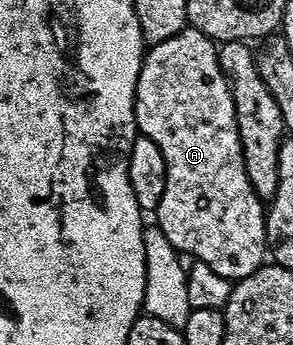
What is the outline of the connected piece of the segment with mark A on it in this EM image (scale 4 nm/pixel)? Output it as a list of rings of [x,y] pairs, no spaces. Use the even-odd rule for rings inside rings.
[[[186,27],[177,33],[171,39],[163,39],[159,44],[152,46],[146,52],[139,71],[139,79],[135,87],[135,119],[137,120],[138,134],[146,136],[159,147],[163,153],[163,160],[166,164],[166,186],[163,190],[162,198],[159,199],[158,207],[155,210],[156,228],[163,231],[163,235],[167,235],[169,242],[176,247],[178,253],[187,255],[187,241],[179,241],[177,233],[175,233],[175,209],[185,209],[185,217],[191,221],[185,221],[185,225],[195,225],[195,229],[199,231],[199,241],[201,241],[201,233],[211,233],[217,235],[217,239],[221,241],[233,241],[235,249],[239,247],[239,241],[243,243],[243,277],[251,275],[257,268],[255,263],[263,263],[267,257],[267,242],[265,240],[265,214],[266,206],[263,204],[262,198],[257,196],[256,191],[251,187],[251,179],[247,179],[247,171],[245,170],[245,160],[243,159],[243,151],[241,150],[241,140],[239,139],[239,131],[237,130],[237,120],[235,119],[235,103],[233,102],[233,91],[231,82],[225,76],[225,72],[221,70],[221,64],[217,58],[218,46],[214,40],[203,33],[201,30],[192,27]]]

